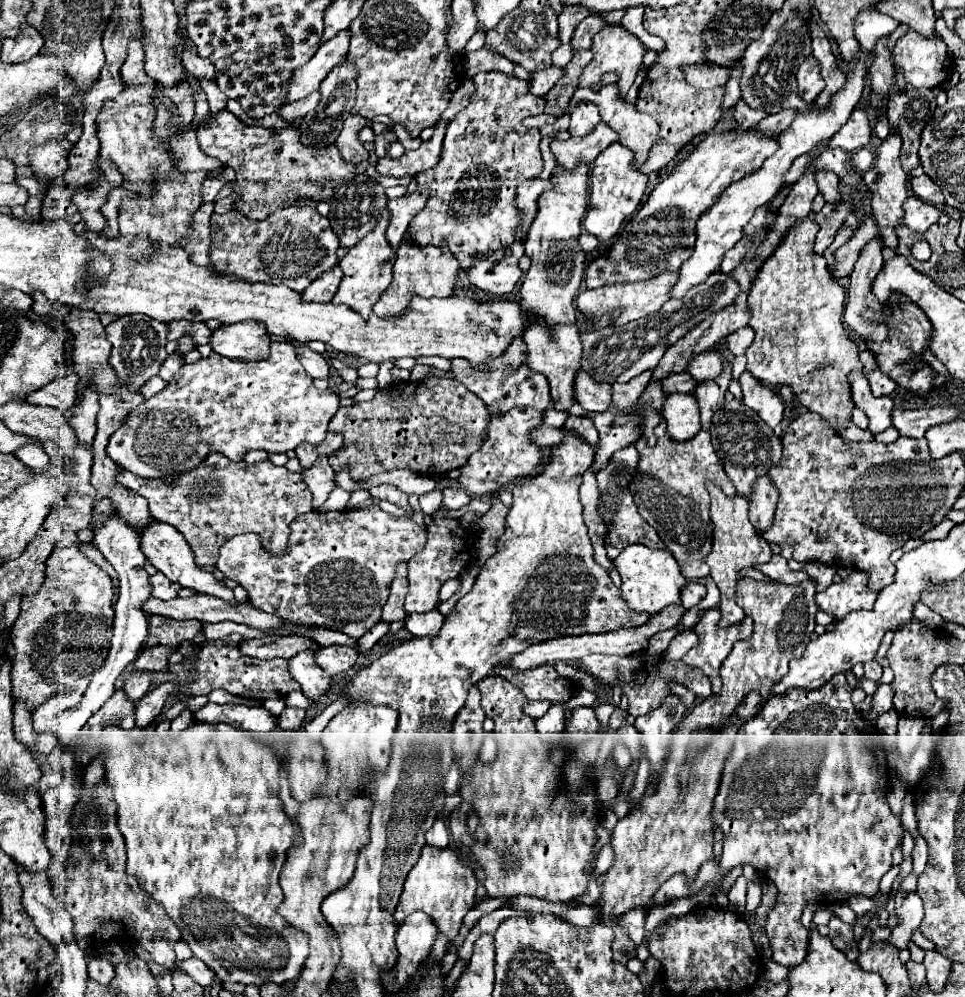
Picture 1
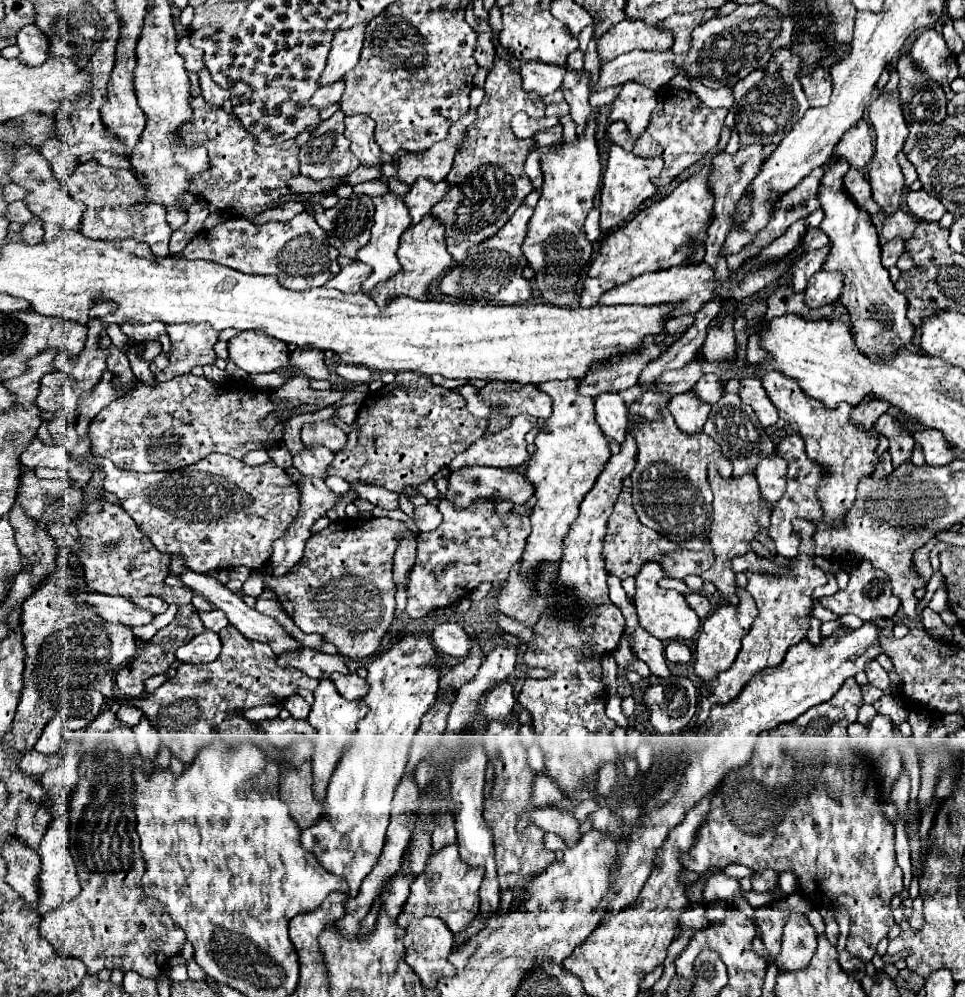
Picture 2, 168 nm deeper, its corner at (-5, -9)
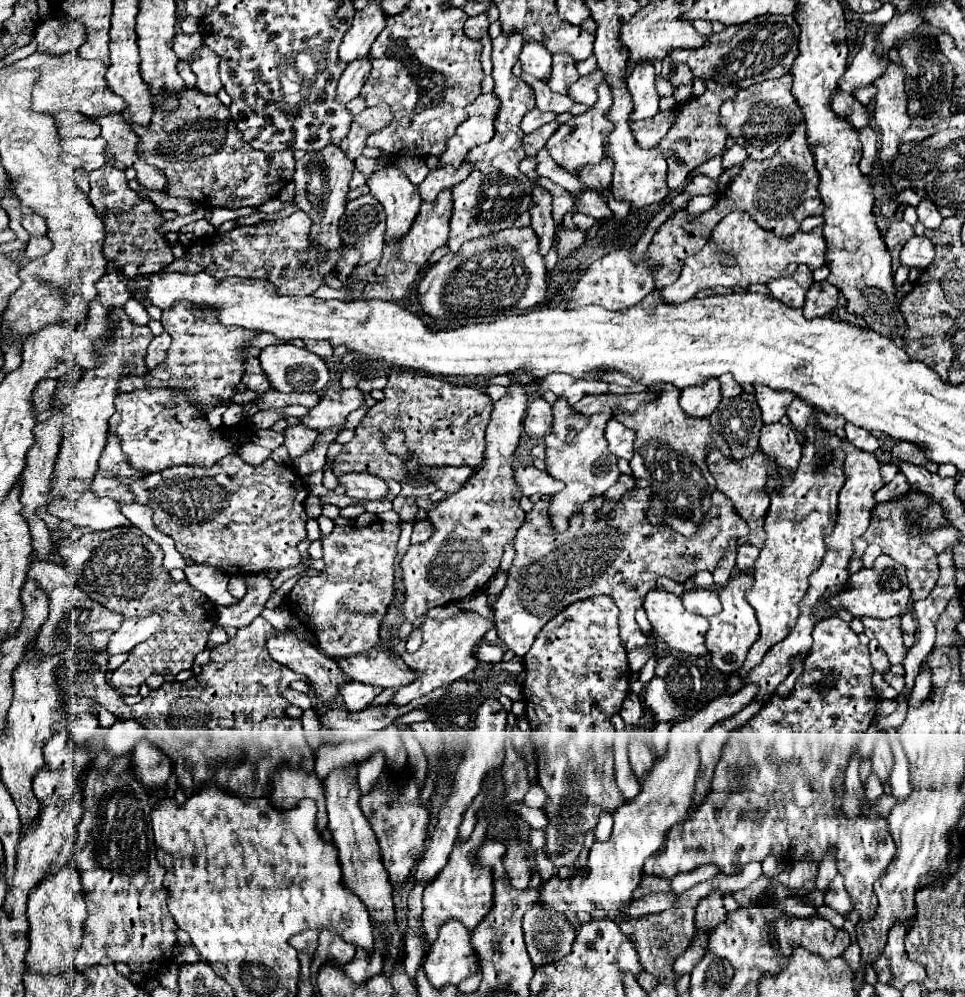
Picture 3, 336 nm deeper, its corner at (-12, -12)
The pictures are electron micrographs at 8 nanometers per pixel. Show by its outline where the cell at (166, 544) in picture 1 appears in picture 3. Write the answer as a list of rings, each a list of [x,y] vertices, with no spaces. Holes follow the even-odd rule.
[[[277,633],[273,635],[269,641],[267,641],[267,651],[269,655],[279,661],[281,665],[289,667],[289,669],[295,669],[297,673],[303,673],[307,675],[309,679],[309,685],[313,687],[315,691],[315,697],[317,701],[323,701],[323,707],[335,707],[337,703],[337,695],[339,695],[339,689],[341,689],[341,683],[349,683],[351,679],[345,679],[345,675],[341,675],[341,669],[337,667],[337,661],[333,661],[331,657],[327,657],[321,649],[317,649],[315,645],[309,645],[307,641],[301,641],[297,639],[293,633]]]

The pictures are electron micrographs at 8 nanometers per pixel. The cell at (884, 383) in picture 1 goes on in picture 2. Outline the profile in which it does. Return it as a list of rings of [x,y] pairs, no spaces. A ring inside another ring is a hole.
[[[866,400],[866,404],[858,404],[856,412],[852,412],[852,420],[860,424],[862,428],[872,428],[880,414],[884,414],[890,408],[884,400]]]

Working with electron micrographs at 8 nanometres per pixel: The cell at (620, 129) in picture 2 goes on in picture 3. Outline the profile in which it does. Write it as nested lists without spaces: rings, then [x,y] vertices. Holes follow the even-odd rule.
[[[677,103],[675,107],[667,109],[667,111],[659,111],[653,119],[645,119],[645,121],[635,121],[631,125],[633,135],[637,139],[637,143],[641,147],[655,147],[669,131],[669,127],[675,123],[677,119],[677,109],[683,103]]]

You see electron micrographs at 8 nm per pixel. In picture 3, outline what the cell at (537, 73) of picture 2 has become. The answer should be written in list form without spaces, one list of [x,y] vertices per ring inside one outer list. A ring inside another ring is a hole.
[[[525,43],[519,61],[521,61],[523,73],[535,75],[541,81],[551,73],[551,53],[545,51],[541,43]]]

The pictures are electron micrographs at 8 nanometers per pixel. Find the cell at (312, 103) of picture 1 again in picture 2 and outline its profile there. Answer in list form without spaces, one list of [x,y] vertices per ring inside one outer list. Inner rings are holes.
[[[334,82],[330,86],[324,86],[324,88],[318,88],[316,94],[310,98],[310,106],[312,108],[318,108],[318,110],[324,110],[332,104],[338,104],[340,102],[340,96],[344,92],[344,82]]]

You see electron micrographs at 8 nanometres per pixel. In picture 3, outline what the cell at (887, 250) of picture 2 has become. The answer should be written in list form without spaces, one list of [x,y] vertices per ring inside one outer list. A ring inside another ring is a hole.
[[[913,237],[901,251],[901,265],[925,269],[935,259],[935,247],[927,237]]]

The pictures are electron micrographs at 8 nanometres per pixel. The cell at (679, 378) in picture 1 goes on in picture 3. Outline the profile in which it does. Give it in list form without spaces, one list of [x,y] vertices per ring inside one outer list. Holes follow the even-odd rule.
[[[721,375],[719,381],[721,381],[723,397],[735,397],[735,395],[741,393],[741,385],[739,385],[731,375]]]

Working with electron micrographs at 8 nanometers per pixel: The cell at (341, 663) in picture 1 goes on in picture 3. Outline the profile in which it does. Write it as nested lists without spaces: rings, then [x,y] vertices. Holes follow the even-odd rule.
[[[347,683],[341,687],[341,695],[343,695],[343,701],[349,711],[367,709],[381,691],[383,691],[381,687],[373,687],[373,685],[365,685],[365,683]]]

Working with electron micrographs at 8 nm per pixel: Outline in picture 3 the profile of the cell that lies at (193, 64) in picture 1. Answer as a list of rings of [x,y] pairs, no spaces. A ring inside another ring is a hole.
[[[177,33],[175,39],[173,39],[173,51],[179,59],[185,59],[185,61],[191,61],[193,57],[193,49],[197,47],[199,49],[199,43],[203,43],[203,37],[199,33],[195,35],[187,35],[187,33]]]

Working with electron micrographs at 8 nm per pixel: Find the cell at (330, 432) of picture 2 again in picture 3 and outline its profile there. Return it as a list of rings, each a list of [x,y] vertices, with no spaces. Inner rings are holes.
[[[339,381],[331,383],[321,399],[321,403],[311,409],[307,415],[299,417],[299,421],[315,431],[337,429],[345,423],[347,415],[353,409],[363,405],[363,393],[359,389],[343,389]]]

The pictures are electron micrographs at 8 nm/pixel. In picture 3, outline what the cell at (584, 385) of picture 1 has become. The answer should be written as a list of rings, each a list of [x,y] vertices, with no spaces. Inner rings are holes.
[[[615,417],[607,423],[607,431],[605,437],[609,441],[609,451],[617,457],[623,459],[631,459],[633,457],[633,441],[635,441],[635,433],[631,429],[627,429],[625,425],[621,425]]]

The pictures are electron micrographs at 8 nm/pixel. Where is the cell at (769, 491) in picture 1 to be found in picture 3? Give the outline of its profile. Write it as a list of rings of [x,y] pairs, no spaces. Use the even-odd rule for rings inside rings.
[[[783,423],[763,425],[759,435],[759,449],[765,455],[773,455],[777,461],[777,469],[783,479],[791,479],[791,473],[797,469],[801,459],[801,443],[797,433]]]

